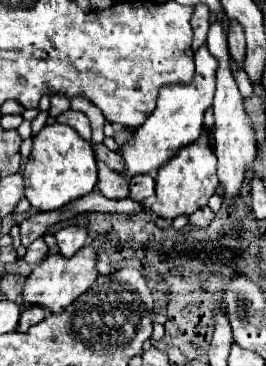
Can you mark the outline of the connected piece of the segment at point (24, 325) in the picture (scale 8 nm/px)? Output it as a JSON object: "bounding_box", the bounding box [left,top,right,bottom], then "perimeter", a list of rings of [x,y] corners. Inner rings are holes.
{"bounding_box":[17,306,45,332],"perimeter":[[[29,306],[29,308],[25,308],[23,314],[21,314],[17,330],[19,330],[19,332],[25,332],[29,326],[41,322],[43,318],[45,318],[45,310],[43,310],[41,306]]]}

